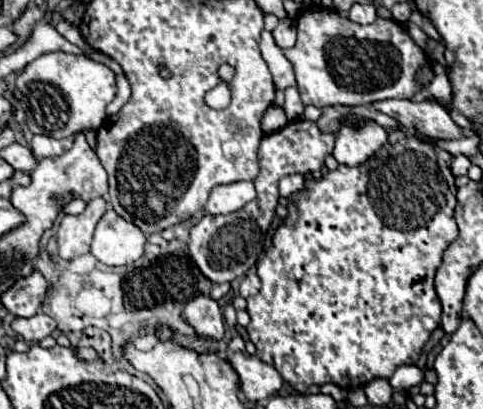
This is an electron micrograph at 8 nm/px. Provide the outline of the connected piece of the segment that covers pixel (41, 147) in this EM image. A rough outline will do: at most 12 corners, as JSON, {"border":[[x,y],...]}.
{"border":[[34,136],[30,148],[38,158],[54,158],[72,146],[62,140]]}

